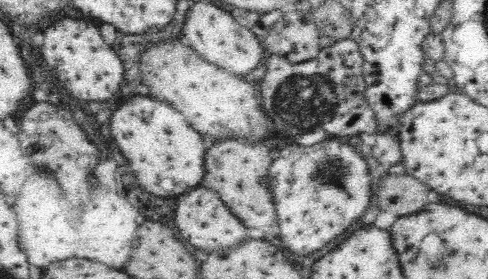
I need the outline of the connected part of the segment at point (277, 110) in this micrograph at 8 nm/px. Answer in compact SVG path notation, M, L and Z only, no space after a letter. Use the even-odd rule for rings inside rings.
M326 40L316 58L304 62L291 63L284 57L267 55L266 75L261 83L263 110L278 132L288 132L288 136L356 137L360 133L376 133L374 113L362 96L365 87L359 46L348 40Z

